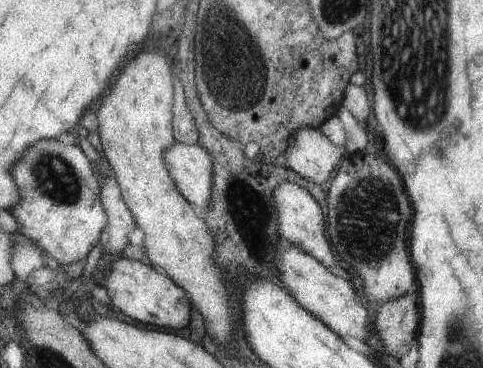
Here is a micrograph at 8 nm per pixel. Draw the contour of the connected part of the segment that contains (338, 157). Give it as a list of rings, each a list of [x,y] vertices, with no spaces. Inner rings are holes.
[[[299,128],[297,140],[287,152],[287,166],[297,172],[299,180],[313,182],[321,186],[329,180],[331,170],[339,166],[345,158],[345,146],[333,146],[321,130]]]

